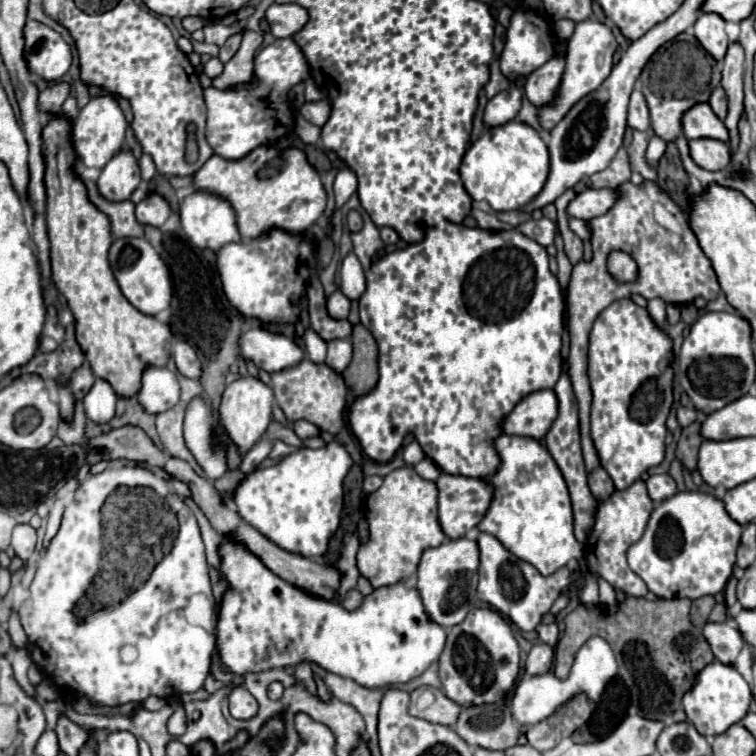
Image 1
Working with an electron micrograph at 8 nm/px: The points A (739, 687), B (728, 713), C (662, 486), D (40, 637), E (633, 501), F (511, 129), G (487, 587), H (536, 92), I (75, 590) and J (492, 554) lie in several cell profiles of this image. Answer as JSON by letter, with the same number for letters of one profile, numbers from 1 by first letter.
{"A":1,"B":1,"C":2,"D":3,"E":4,"F":5,"G":6,"H":7,"I":3,"J":6}

